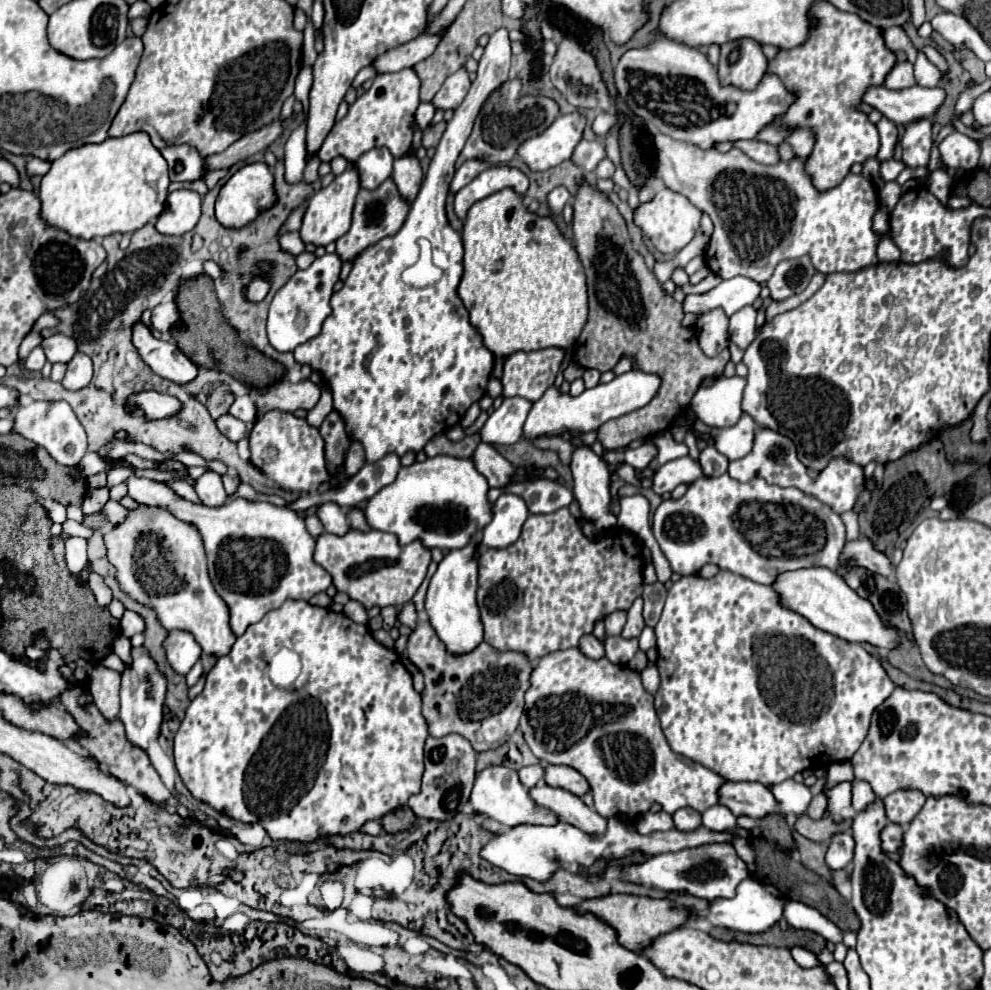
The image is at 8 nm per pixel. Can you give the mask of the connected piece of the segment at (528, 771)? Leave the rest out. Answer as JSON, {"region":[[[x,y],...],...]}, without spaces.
{"region":[[[540,762],[540,764],[536,764],[536,766],[526,766],[526,768],[522,768],[518,774],[520,774],[522,784],[524,784],[526,788],[532,788],[532,786],[536,786],[538,782],[544,780],[544,764]]]}

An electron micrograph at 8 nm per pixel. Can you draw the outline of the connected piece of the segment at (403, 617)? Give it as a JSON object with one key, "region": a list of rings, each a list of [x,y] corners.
{"region":[[[410,602],[410,604],[406,604],[404,608],[402,608],[402,612],[400,612],[400,616],[398,616],[398,620],[402,622],[402,624],[406,624],[406,626],[410,626],[410,628],[414,628],[414,624],[416,624],[416,610],[414,610],[414,604]]]}

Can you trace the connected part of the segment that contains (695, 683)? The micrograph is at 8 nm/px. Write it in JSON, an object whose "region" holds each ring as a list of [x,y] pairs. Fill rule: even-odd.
{"region":[[[720,570],[714,578],[702,578],[702,576],[682,576],[678,582],[672,584],[668,590],[668,598],[662,610],[662,616],[656,624],[656,638],[658,638],[658,670],[660,670],[660,688],[656,692],[656,714],[660,718],[662,730],[666,734],[666,740],[670,748],[694,762],[704,764],[712,772],[720,774],[726,780],[750,780],[760,782],[764,786],[780,784],[788,778],[792,778],[796,772],[812,770],[818,766],[828,766],[834,762],[850,760],[860,744],[864,742],[870,718],[874,710],[892,694],[896,688],[894,682],[886,676],[882,664],[870,656],[862,644],[852,644],[846,640],[838,640],[836,636],[830,636],[828,632],[822,632],[814,628],[804,616],[784,608],[780,604],[778,592],[774,592],[772,586],[756,584],[752,580],[746,580],[744,576]]]}

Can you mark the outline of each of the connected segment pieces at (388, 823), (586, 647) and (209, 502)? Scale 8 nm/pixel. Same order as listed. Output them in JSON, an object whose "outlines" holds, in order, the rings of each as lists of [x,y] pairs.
{"outlines":[[[[408,806],[396,808],[396,810],[392,810],[392,812],[388,812],[380,818],[380,824],[382,824],[384,832],[392,832],[392,834],[410,828],[414,822],[416,822],[416,816]]],[[[592,634],[586,636],[586,640],[582,640],[580,650],[582,650],[588,658],[594,658],[594,660],[598,660],[598,658],[602,658],[602,656],[606,654],[606,650],[604,650],[604,642],[602,642],[600,638],[592,636]]],[[[206,472],[196,478],[194,490],[204,506],[222,506],[228,500],[228,494],[222,486],[222,478],[216,472]]]]}

